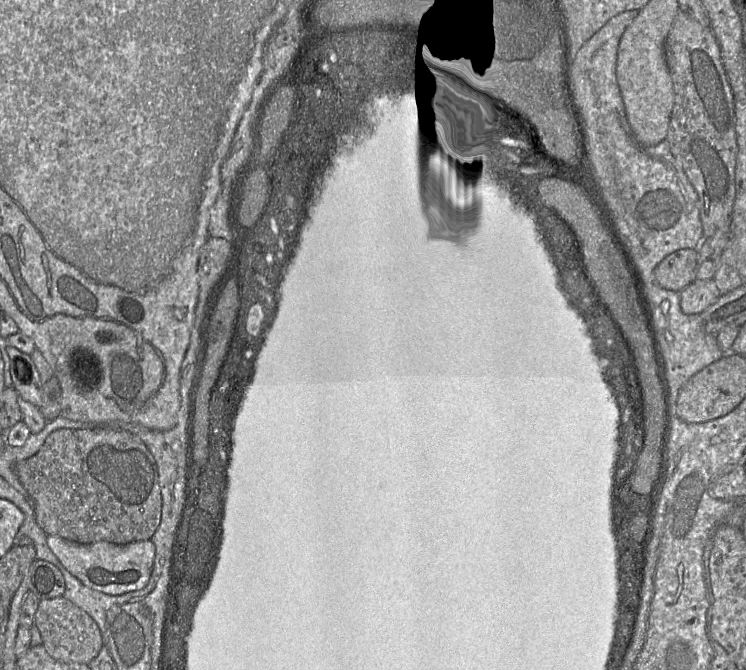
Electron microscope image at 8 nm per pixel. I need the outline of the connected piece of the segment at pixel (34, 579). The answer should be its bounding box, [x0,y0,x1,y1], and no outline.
[29,560,65,600]

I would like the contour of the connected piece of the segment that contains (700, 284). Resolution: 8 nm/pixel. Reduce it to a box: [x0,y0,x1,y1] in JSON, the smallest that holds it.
[679,279,721,314]

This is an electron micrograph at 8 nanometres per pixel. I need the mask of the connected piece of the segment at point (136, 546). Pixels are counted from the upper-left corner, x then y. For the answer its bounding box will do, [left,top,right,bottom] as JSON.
[47,535,155,596]

